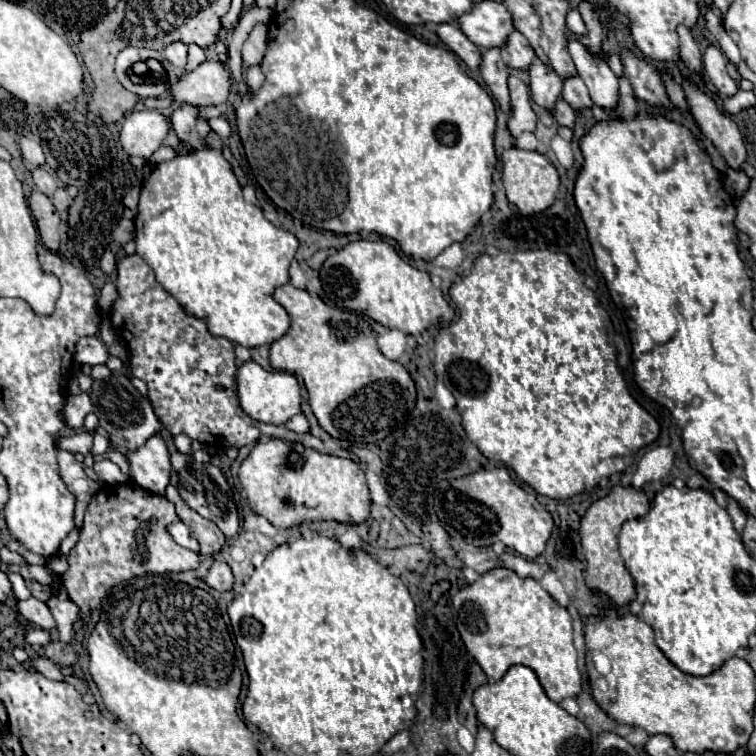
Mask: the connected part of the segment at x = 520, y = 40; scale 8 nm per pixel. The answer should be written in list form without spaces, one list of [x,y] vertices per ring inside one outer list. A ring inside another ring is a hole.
[[[513,31],[507,35],[503,51],[505,51],[505,55],[509,55],[507,63],[511,69],[527,69],[535,59],[535,53],[533,53],[529,41],[519,31]]]

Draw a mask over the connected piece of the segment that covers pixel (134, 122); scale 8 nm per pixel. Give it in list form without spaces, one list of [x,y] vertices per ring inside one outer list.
[[[133,111],[121,127],[121,145],[129,155],[149,159],[161,141],[169,135],[171,125],[167,115],[159,111]]]

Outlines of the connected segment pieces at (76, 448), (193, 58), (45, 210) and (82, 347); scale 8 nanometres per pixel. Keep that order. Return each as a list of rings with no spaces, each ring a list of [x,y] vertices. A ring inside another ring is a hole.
[[[89,431],[67,435],[67,437],[59,437],[57,440],[57,449],[69,451],[69,453],[83,453],[83,455],[87,455],[91,445],[93,445],[93,437],[91,437]]]
[[[191,45],[191,47],[189,47],[187,65],[185,65],[185,71],[183,71],[183,75],[187,75],[189,71],[193,71],[195,67],[199,67],[203,61],[205,61],[205,53],[203,53],[203,49],[201,49],[199,45]]]
[[[33,189],[31,197],[29,197],[29,209],[37,223],[37,231],[39,231],[41,241],[45,243],[45,247],[51,251],[57,251],[59,249],[59,233],[57,233],[59,215],[57,215],[51,199],[45,197],[41,191]]]
[[[89,335],[89,337],[83,337],[77,341],[77,347],[75,347],[75,361],[77,363],[103,365],[103,363],[107,363],[107,359],[109,359],[107,347],[99,337]]]

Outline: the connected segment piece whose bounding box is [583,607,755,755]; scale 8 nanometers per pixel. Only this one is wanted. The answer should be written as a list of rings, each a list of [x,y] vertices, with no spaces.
[[[605,607],[601,615],[591,615],[591,617],[583,617],[583,639],[585,639],[585,647],[587,647],[587,653],[585,653],[585,667],[587,667],[587,673],[589,673],[589,685],[591,685],[591,695],[593,699],[597,701],[597,705],[611,717],[615,719],[617,723],[623,723],[623,725],[631,725],[631,727],[639,727],[647,733],[663,733],[663,735],[669,735],[673,739],[673,745],[679,753],[699,753],[703,755],[705,751],[713,751],[713,753],[731,753],[735,751],[737,747],[745,745],[753,733],[753,705],[755,705],[755,673],[753,669],[749,667],[747,661],[739,659],[739,657],[731,657],[721,669],[705,675],[705,677],[693,677],[693,675],[687,675],[683,671],[679,671],[663,653],[661,649],[655,645],[653,641],[653,629],[643,623],[637,615],[633,613],[627,613],[627,615],[619,615],[617,609],[613,607]]]

